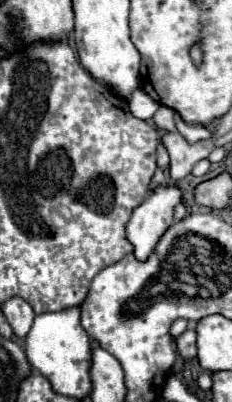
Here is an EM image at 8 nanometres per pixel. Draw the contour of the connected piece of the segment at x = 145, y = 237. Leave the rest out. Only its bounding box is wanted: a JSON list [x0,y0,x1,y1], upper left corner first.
[126,185,182,261]

